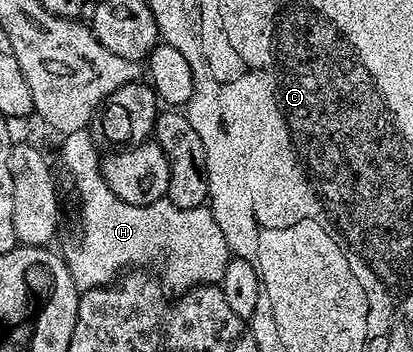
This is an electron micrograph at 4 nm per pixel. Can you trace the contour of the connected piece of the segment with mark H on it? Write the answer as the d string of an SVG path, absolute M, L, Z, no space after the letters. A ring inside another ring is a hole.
M83 128L60 138L61 161L73 180L73 189L81 204L81 238L67 252L67 264L77 290L111 285L130 267L148 267L156 271L166 290L173 292L174 289L174 294L177 295L194 285L216 285L221 282L223 271L227 271L231 250L227 239L223 239L223 231L219 231L219 223L215 223L213 212L205 205L190 209L175 207L175 203L167 199L146 205L123 203L123 199L119 199L119 195L115 195L115 191L107 187L101 175L99 152L97 153L97 145L89 132L88 128Z

